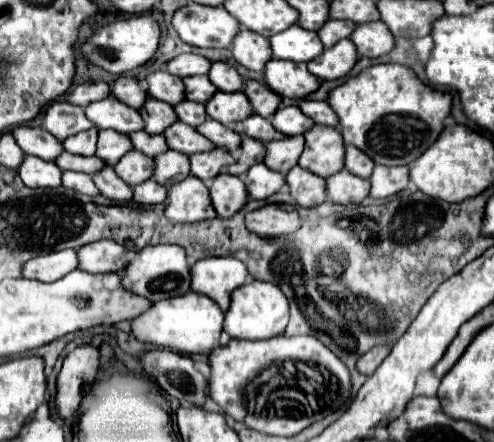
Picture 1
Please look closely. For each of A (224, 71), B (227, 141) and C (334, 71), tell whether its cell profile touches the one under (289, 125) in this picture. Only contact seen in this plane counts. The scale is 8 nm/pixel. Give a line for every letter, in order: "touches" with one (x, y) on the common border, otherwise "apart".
A: apart
B: apart
C: apart

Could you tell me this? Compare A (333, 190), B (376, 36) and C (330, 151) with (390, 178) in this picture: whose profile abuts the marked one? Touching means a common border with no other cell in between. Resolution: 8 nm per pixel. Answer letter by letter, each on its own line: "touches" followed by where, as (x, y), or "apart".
A: touches (368, 186)
B: apart
C: apart

